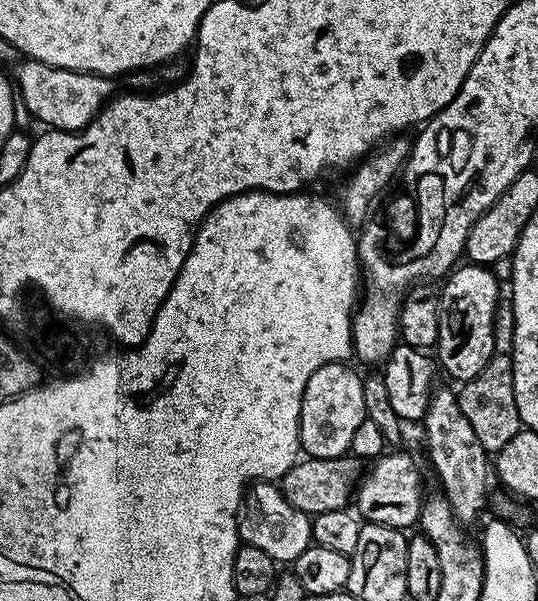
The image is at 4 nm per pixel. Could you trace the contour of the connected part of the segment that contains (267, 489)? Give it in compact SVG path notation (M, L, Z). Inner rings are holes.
M256 482L244 493L238 513L238 531L243 543L258 546L281 565L291 565L312 543L312 517L290 506L284 493L272 482Z

